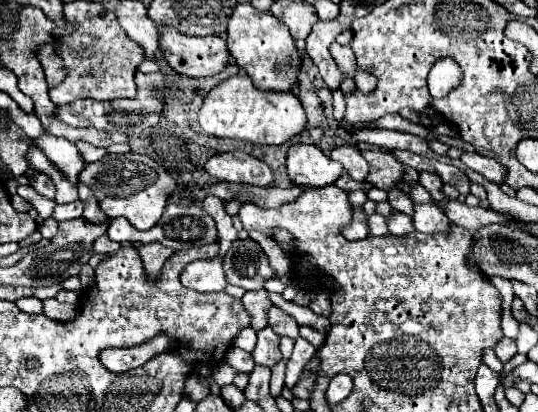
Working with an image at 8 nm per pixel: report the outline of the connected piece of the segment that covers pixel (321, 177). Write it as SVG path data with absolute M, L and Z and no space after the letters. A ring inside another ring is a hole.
M295 143L287 153L287 173L293 185L299 187L325 187L343 175L343 165L331 161L315 145Z

